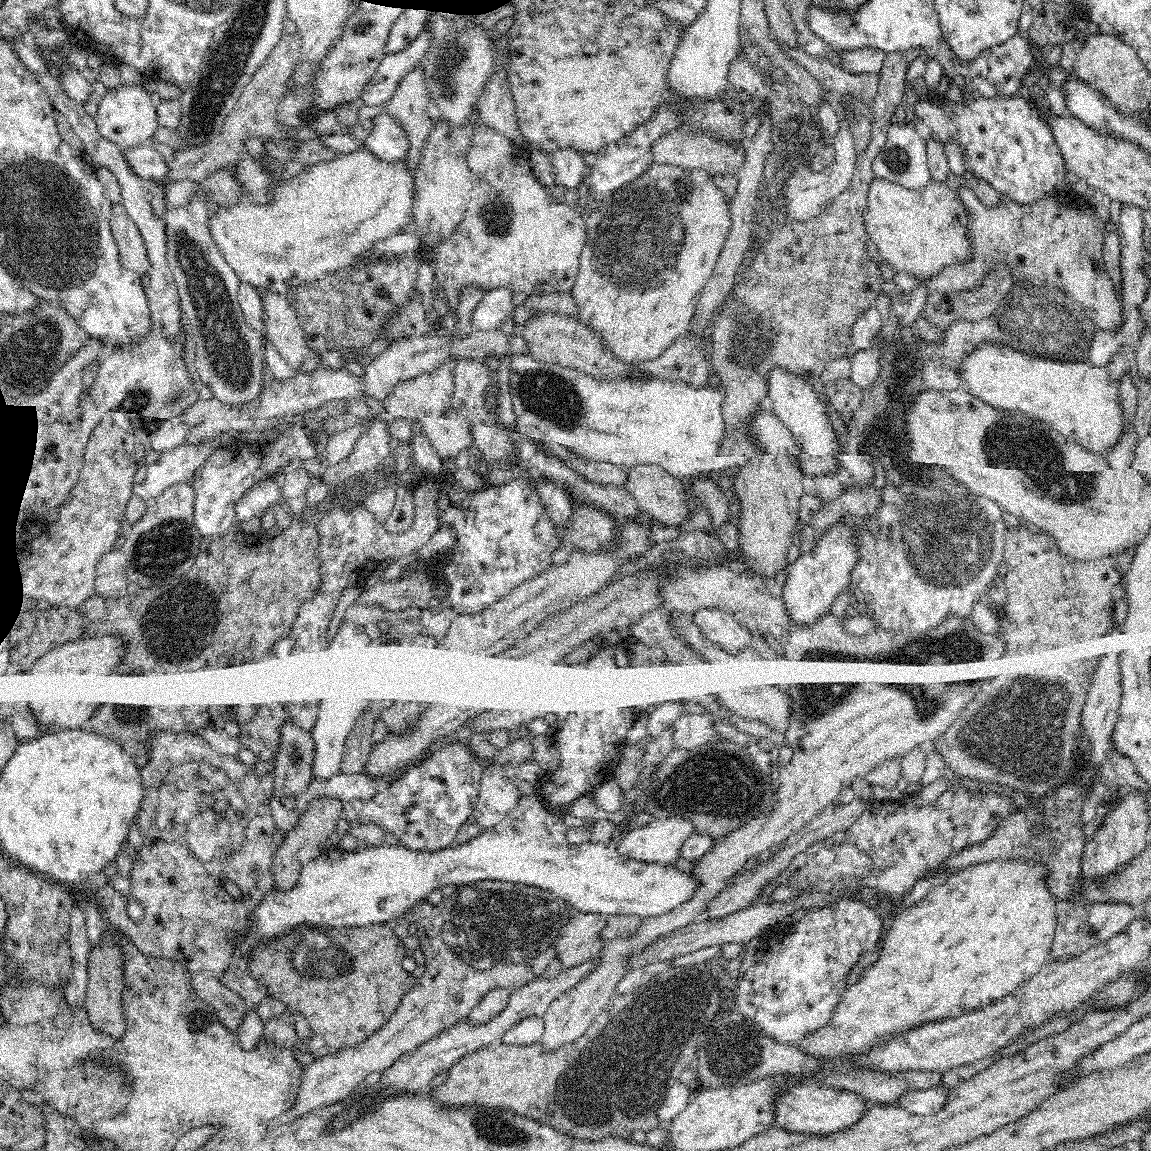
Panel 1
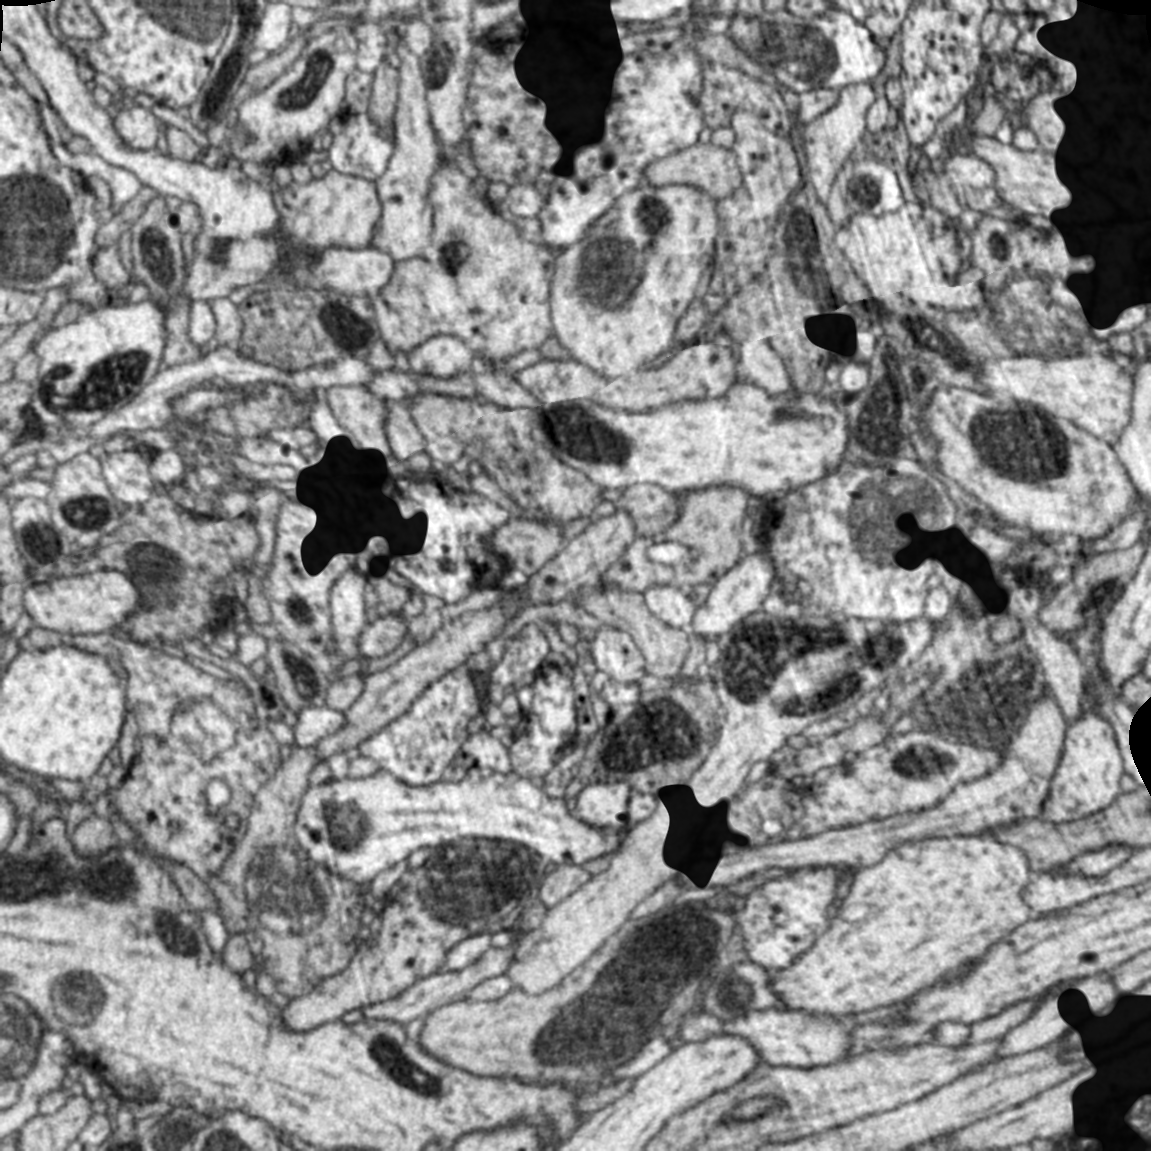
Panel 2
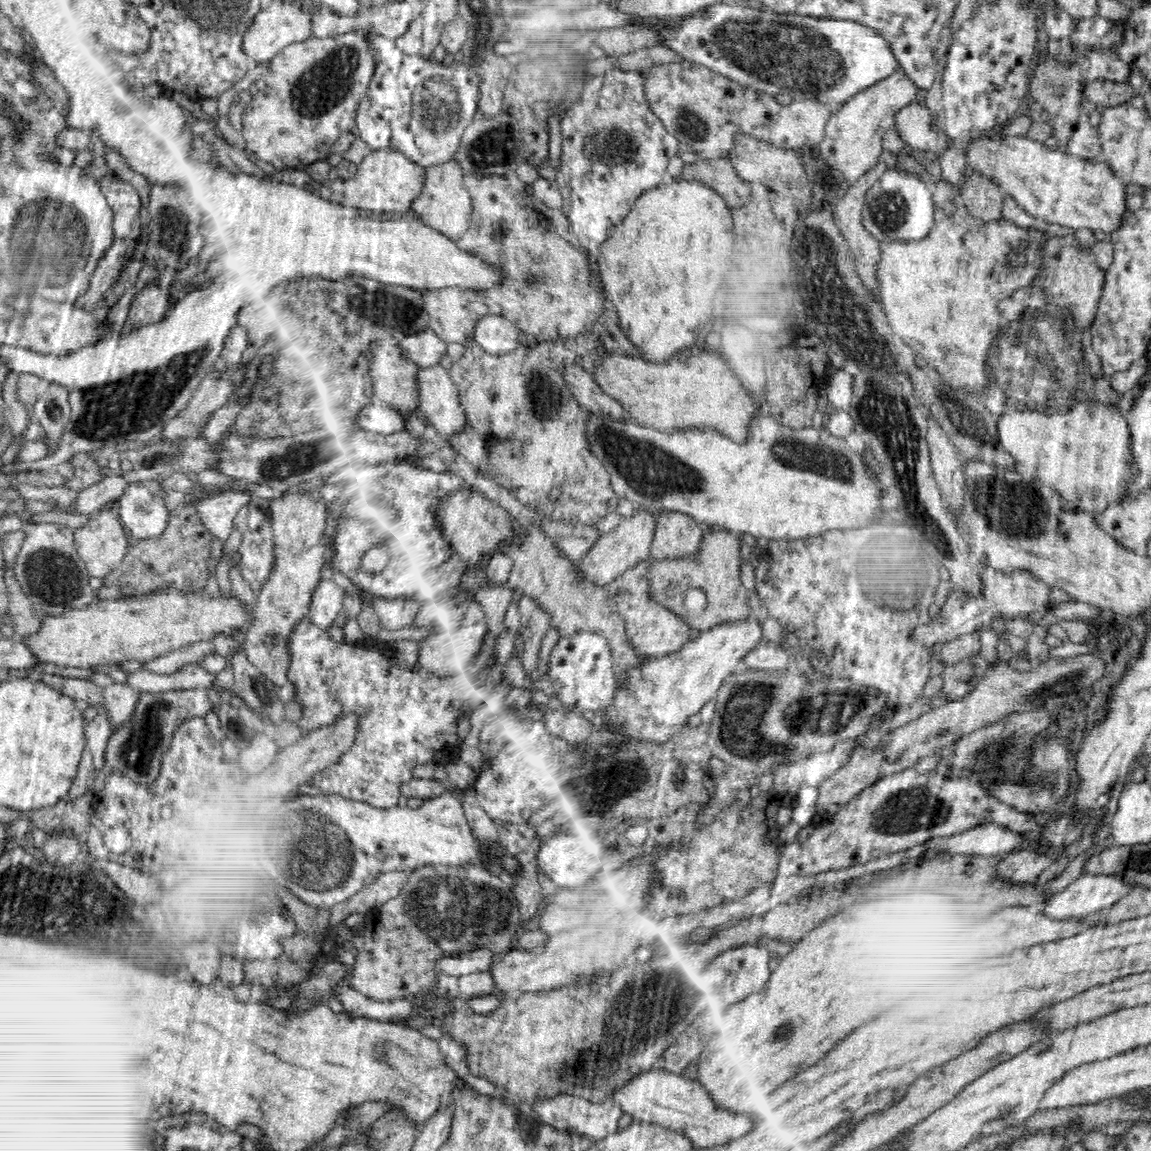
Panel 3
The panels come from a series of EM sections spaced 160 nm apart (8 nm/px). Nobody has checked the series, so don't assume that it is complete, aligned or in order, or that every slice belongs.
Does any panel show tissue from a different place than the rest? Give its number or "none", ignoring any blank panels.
none

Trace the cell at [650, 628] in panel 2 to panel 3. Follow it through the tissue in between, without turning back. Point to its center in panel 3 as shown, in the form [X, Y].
[536, 565]

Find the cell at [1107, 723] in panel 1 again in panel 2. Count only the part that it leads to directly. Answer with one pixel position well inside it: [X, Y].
[1012, 793]

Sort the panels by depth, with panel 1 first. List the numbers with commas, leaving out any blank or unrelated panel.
1, 2, 3

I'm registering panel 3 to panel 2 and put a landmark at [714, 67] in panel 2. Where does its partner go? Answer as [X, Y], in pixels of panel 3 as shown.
[701, 80]

